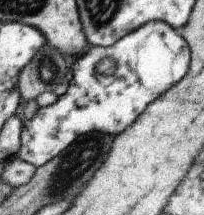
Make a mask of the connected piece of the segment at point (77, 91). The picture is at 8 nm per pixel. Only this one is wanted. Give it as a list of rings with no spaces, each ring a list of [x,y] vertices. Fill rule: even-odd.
[[[150,21],[110,46],[92,46],[86,53],[82,52],[75,57],[69,70],[72,78],[66,91],[54,103],[38,107],[29,120],[22,119],[16,156],[32,166],[42,166],[84,133],[95,130],[112,137],[122,133],[154,98],[180,82],[180,74],[188,70],[188,46],[167,22]],[[106,57],[114,60],[116,71],[104,78],[96,73],[94,66]]]

